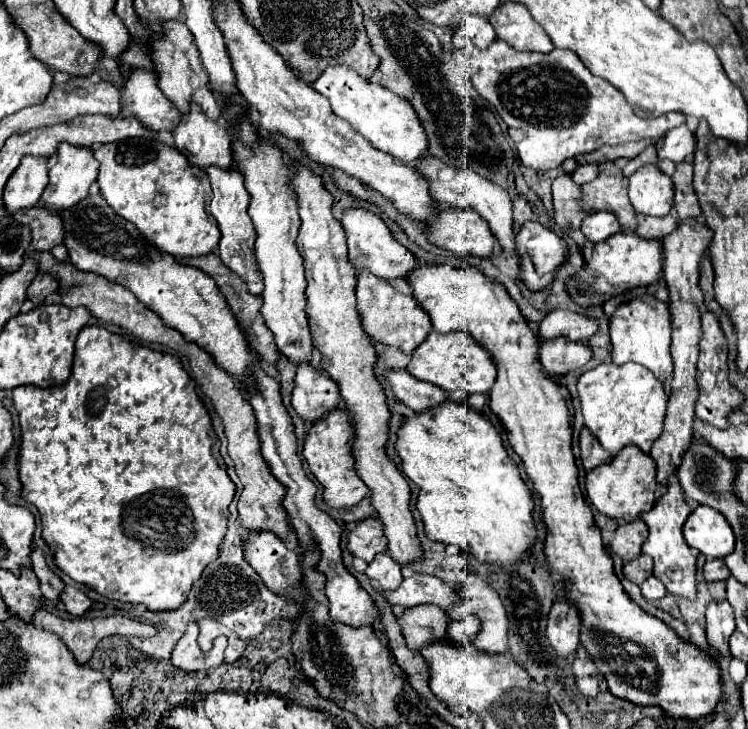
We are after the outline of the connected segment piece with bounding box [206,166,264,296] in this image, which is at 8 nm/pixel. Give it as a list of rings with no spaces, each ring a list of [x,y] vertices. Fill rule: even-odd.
[[[210,166],[206,172],[208,172],[208,178],[210,178],[212,190],[214,190],[210,214],[216,218],[220,232],[222,232],[222,238],[220,238],[220,244],[218,244],[218,256],[222,258],[222,262],[232,272],[236,272],[248,284],[248,290],[252,294],[260,296],[262,290],[264,290],[264,280],[262,280],[262,272],[256,264],[256,254],[254,254],[256,230],[254,230],[254,224],[248,216],[250,196],[248,196],[248,190],[244,188],[244,176],[240,176],[240,172],[236,168],[222,170],[218,166]]]

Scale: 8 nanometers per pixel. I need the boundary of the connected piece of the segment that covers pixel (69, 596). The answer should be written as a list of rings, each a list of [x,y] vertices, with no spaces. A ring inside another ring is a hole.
[[[66,586],[60,600],[64,602],[66,612],[70,612],[72,616],[82,616],[92,606],[92,600],[74,586]]]

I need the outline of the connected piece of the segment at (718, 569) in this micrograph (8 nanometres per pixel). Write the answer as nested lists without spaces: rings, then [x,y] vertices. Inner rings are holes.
[[[714,558],[714,560],[708,560],[704,564],[704,580],[710,582],[710,580],[726,580],[730,576],[728,572],[728,566],[724,564],[722,558]]]

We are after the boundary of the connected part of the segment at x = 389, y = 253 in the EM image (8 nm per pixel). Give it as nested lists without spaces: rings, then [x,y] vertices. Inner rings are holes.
[[[350,208],[344,212],[340,222],[348,234],[350,260],[358,270],[368,268],[372,274],[384,280],[408,280],[410,272],[418,266],[418,260],[412,256],[412,252],[408,252],[402,244],[396,242],[388,226],[376,214],[362,208]]]

